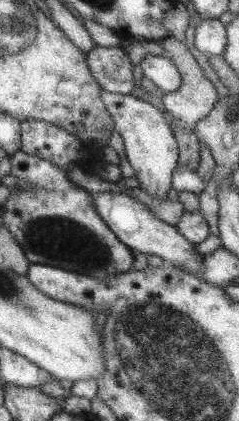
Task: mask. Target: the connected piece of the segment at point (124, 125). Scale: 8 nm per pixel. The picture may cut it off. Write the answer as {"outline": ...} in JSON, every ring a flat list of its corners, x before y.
{"outline":[[100,91,100,96,102,96,106,110,108,110,110,116,112,116,114,131,123,138,126,158,128,159,129,165,134,169,134,177,140,184,140,190,148,193,148,197,152,197,152,201,156,201,156,199,158,199,158,201,160,201,160,199,166,199,166,191,171,187,172,173,177,167,176,162,178,162,177,142,172,130,170,130,170,126,168,126,166,116,164,116,163,112,160,112,158,108,152,106,152,104,130,94,121,95]]}

